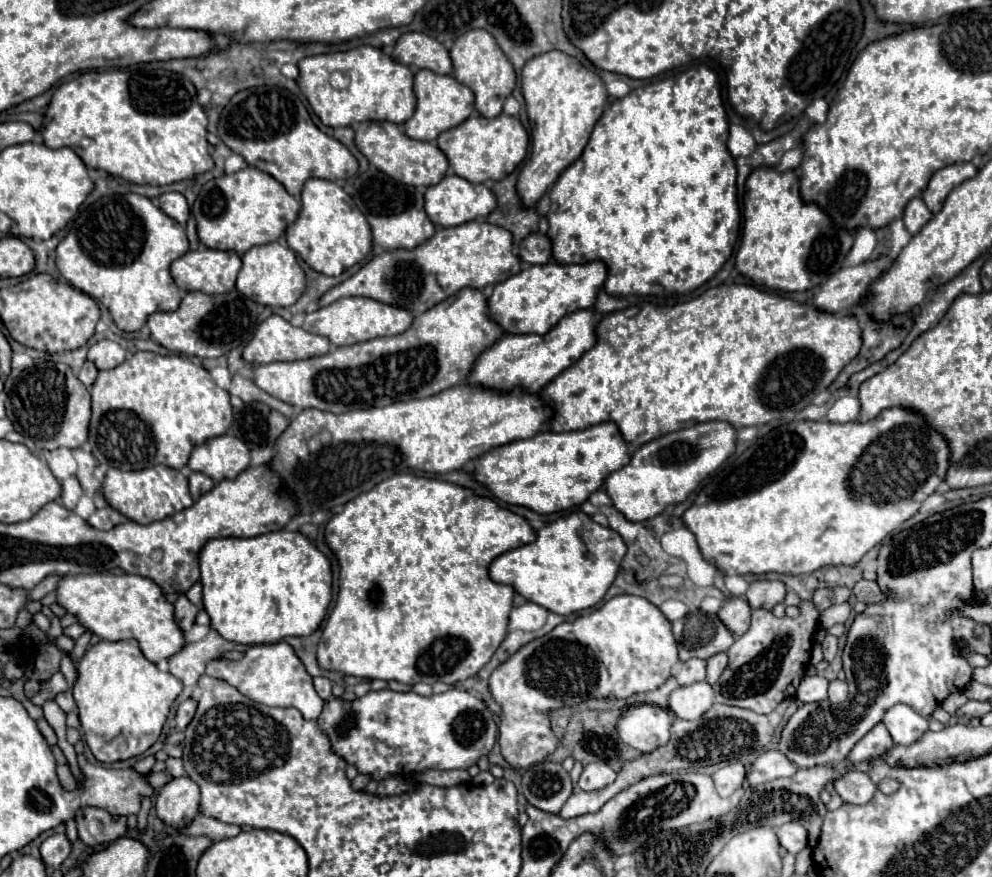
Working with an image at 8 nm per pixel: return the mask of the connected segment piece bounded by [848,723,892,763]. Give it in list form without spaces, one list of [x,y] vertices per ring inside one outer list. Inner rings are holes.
[[[884,723],[874,725],[850,751],[848,759],[852,763],[858,763],[862,759],[870,759],[870,757],[880,757],[884,755],[888,749],[892,747],[892,739],[888,729],[884,727]]]

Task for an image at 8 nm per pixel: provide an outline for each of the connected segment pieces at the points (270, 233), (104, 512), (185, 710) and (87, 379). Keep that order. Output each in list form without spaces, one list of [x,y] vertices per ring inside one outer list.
[[[246,167],[238,173],[208,181],[200,189],[192,213],[198,223],[198,239],[206,247],[230,249],[242,255],[252,247],[272,243],[284,235],[288,225],[298,219],[300,207],[300,201],[296,201],[272,175],[256,167]]]
[[[106,507],[106,509],[98,509],[96,513],[92,513],[92,515],[88,517],[88,525],[96,527],[96,529],[100,529],[100,531],[108,531],[108,529],[114,527],[112,517],[116,517],[116,523],[124,523],[124,521],[126,521],[124,515],[120,515],[120,513],[114,511],[112,507]]]
[[[186,699],[184,703],[180,703],[178,711],[176,711],[176,725],[178,725],[178,731],[184,731],[186,725],[192,721],[194,717],[194,711],[196,711],[196,701],[194,699]]]
[[[86,361],[86,363],[84,363],[84,367],[82,367],[82,369],[80,369],[80,373],[78,373],[78,379],[80,379],[86,387],[92,387],[92,383],[96,381],[96,375],[98,375],[98,369],[94,367],[94,363]]]

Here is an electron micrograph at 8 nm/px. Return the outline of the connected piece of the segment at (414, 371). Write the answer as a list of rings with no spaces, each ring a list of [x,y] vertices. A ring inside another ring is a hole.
[[[460,289],[456,295],[448,297],[446,301],[434,305],[426,313],[418,315],[412,323],[412,327],[400,335],[394,337],[380,337],[366,343],[356,343],[350,347],[336,347],[334,351],[312,357],[306,361],[290,361],[290,363],[266,363],[266,365],[254,365],[254,383],[264,389],[268,395],[290,403],[300,409],[320,409],[328,413],[346,413],[356,409],[368,409],[390,405],[394,401],[410,401],[410,399],[422,399],[432,397],[444,389],[450,389],[462,381],[468,379],[476,357],[492,347],[498,339],[504,337],[504,329],[488,317],[490,309],[486,307],[486,295],[480,289]]]

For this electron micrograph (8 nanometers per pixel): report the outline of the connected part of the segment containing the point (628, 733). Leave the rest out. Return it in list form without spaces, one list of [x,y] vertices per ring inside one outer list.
[[[640,703],[624,711],[616,723],[616,733],[626,745],[646,753],[654,751],[654,747],[662,747],[662,743],[670,739],[670,723],[672,715],[666,709]]]

